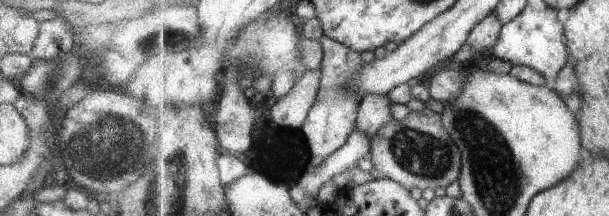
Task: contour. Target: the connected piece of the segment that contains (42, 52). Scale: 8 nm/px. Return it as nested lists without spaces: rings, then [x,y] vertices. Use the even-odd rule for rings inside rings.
[[[59,18],[40,23],[33,45],[28,51],[32,60],[50,60],[74,47],[72,29]]]

